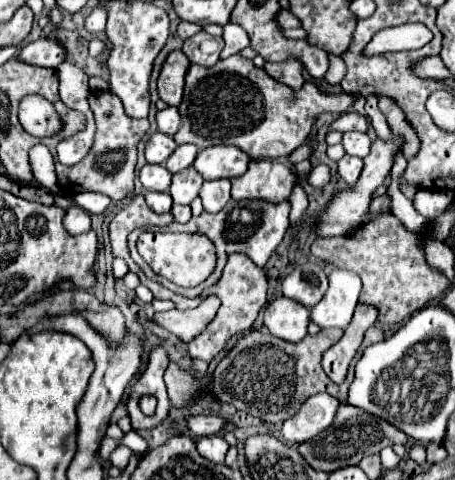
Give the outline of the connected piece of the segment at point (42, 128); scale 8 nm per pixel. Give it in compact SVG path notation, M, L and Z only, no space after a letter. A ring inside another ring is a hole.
M25 95L19 103L19 123L33 137L53 137L63 129L63 121L53 103L41 95Z

